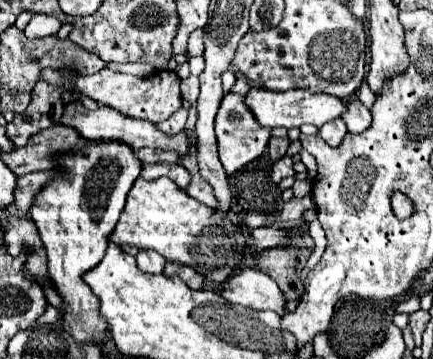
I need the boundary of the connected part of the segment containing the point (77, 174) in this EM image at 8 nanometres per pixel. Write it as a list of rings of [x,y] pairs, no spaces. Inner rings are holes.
[[[94,141],[76,155],[68,159],[62,155],[60,159],[58,167],[66,169],[66,177],[54,179],[36,195],[30,215],[48,253],[48,273],[60,297],[68,303],[68,309],[64,309],[64,329],[68,329],[76,341],[104,343],[106,323],[98,315],[98,297],[82,281],[82,275],[102,261],[110,231],[114,231],[118,223],[128,191],[142,171],[142,163],[128,145],[114,141]]]

